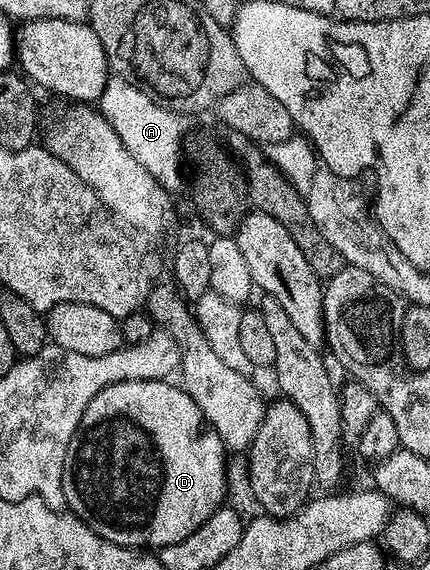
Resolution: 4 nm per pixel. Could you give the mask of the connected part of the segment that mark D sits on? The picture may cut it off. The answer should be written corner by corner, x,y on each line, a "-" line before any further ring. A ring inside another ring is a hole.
165,379
163,381
119,381
113,385
107,385
105,389
98,391
98,395
94,395
94,399
90,399
78,423
78,431
74,431
74,439
70,439
70,447
66,447
66,463
62,471
64,504
98,535
102,535
102,539
115,545
125,545
139,550
147,547
149,550
159,551
170,543
182,543
186,535
194,535
194,531
198,531
198,527
202,527
202,523
206,523
206,519
210,519
210,515
214,515
214,511
225,504
224,492
228,489
228,469
224,466
224,456
226,456
224,441
213,431
192,396
179,384
171,385
172,383
171,380

